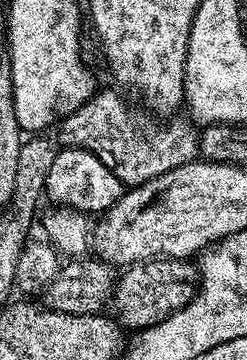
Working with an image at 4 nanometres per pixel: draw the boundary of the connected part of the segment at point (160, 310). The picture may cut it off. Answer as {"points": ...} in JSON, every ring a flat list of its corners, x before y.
{"points":[[147,259,133,263,119,272,112,288,111,310,120,326,139,333,169,319,185,307,198,290,198,267,187,259]]}

